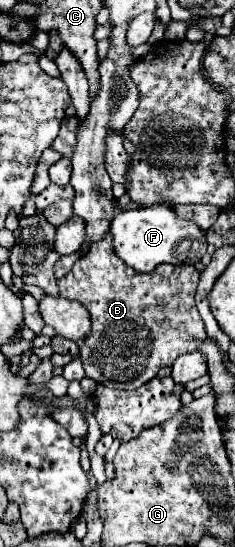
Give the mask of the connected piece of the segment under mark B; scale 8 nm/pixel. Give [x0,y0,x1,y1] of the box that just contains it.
[58,232,206,388]

